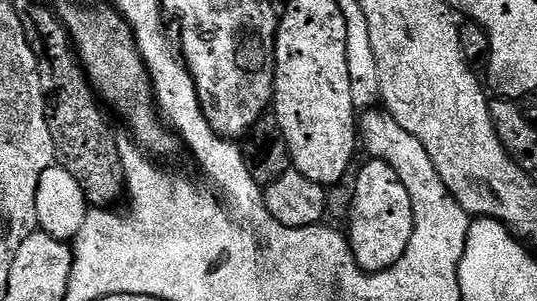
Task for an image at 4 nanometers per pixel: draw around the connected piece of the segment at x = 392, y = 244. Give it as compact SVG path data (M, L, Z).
M382 159L365 161L361 172L357 175L357 184L353 187L353 212L349 215L349 232L347 232L351 254L358 268L365 273L386 271L388 267L399 261L399 257L407 253L412 232L413 206L409 189L401 182L399 173L395 173L395 169L391 169L391 165L387 165Z

